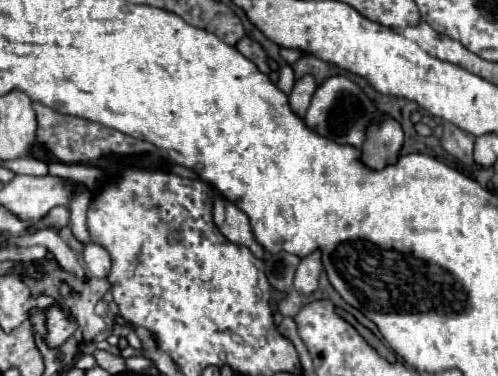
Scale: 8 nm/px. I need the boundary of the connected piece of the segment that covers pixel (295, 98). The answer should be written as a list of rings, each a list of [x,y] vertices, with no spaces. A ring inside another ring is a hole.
[[[306,74],[306,76],[302,76],[300,80],[296,80],[296,84],[294,84],[294,88],[292,88],[292,92],[290,92],[288,98],[290,98],[292,110],[294,110],[300,118],[306,114],[314,90],[316,90],[316,80],[314,80],[314,76]]]

